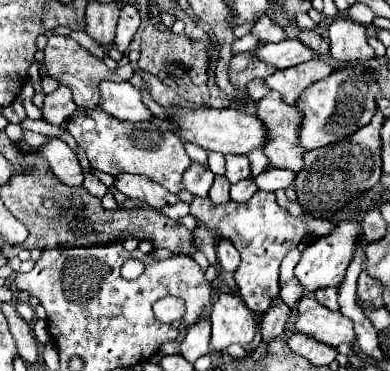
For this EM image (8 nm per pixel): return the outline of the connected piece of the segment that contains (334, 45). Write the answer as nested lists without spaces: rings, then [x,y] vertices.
[[[346,16],[334,18],[328,28],[330,56],[342,64],[360,64],[374,58],[372,46],[366,42],[366,28]]]

